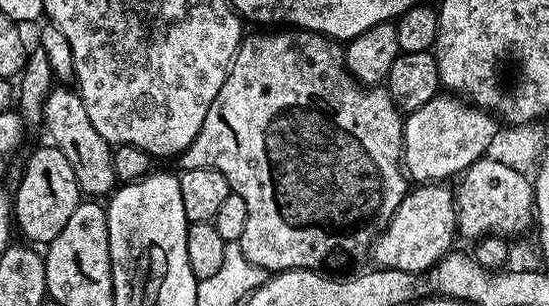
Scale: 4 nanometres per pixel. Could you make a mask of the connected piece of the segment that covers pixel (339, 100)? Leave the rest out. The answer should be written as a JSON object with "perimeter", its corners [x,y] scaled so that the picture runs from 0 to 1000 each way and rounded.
{"perimeter":[[[472,98],[466,101],[472,105],[466,118],[444,114],[432,176],[421,196],[421,225],[410,255],[410,281],[395,294],[395,320],[388,320],[388,346],[381,346],[381,373],[373,373],[373,399],[366,399],[359,451],[352,451],[346,477],[330,500],[332,546],[386,549],[410,569],[423,631],[439,644],[454,683],[454,712],[446,712],[446,765],[439,765],[435,804],[454,856],[479,876],[488,895],[536,876],[581,882],[596,869],[588,863],[610,863],[616,850],[647,850],[661,833],[667,840],[745,624],[745,578],[734,546],[736,369],[721,353],[703,284],[663,281],[639,245],[619,134],[605,131],[601,118],[588,118],[581,105],[494,101],[501,98]]]}

